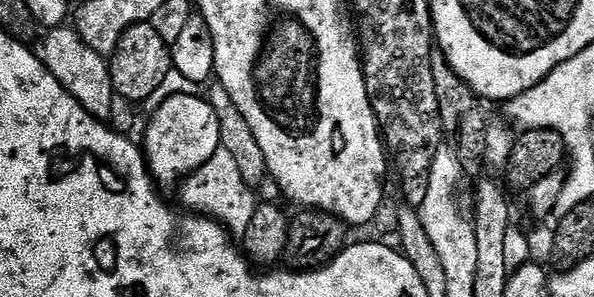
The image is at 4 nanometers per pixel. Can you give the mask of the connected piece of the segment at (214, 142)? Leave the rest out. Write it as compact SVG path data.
M197 93L174 95L149 117L142 150L149 173L159 185L177 185L221 149L216 106L200 97Z

